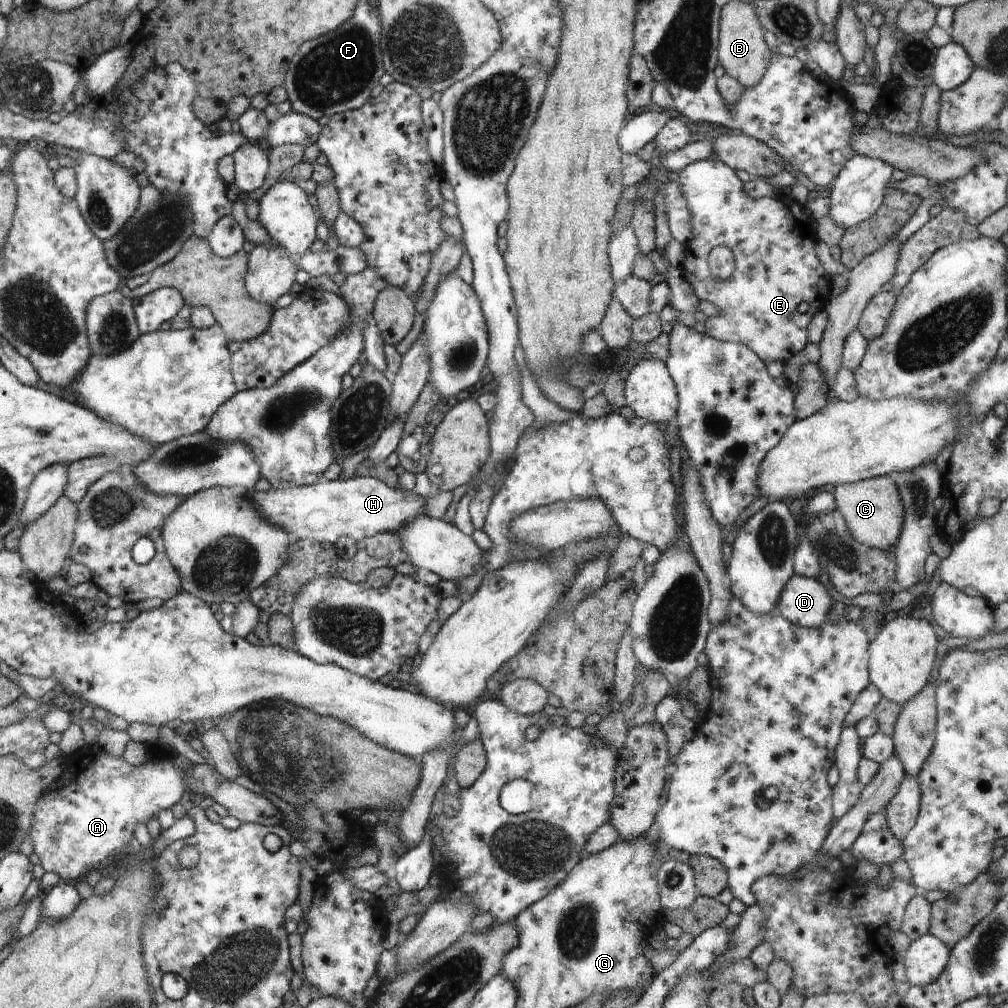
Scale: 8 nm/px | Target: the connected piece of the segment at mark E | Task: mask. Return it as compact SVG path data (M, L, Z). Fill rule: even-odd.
M716 158L694 161L676 177L691 214L693 230L693 237L683 245L685 259L681 272L699 300L714 303L721 312L706 319L704 334L719 341L746 345L765 363L785 364L809 343L807 326L816 312L826 309L831 297L830 276L816 254L816 245L820 242L817 219L808 207L796 201L786 204L773 197L749 197L734 169ZM718 245L730 248L735 258L734 270L725 279L713 279L707 263L709 252Z

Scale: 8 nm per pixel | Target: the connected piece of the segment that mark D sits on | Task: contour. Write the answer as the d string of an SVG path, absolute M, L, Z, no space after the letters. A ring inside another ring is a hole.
M794 573L780 593L776 612L792 624L818 628L826 622L833 602L822 583Z

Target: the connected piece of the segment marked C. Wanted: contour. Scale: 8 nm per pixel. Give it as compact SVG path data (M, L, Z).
M893 475L836 485L833 495L837 509L843 514L849 531L859 543L879 549L895 546L902 530L904 507Z

